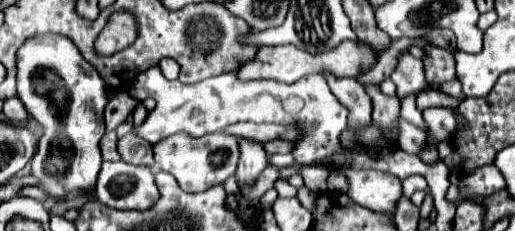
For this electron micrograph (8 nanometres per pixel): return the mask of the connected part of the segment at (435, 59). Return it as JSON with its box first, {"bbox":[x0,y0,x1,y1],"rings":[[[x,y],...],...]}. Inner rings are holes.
{"bbox":[424,44,456,84],"rings":[[[426,44],[424,48],[424,74],[428,84],[442,84],[446,80],[456,78],[456,60],[454,52],[442,46]]]}

